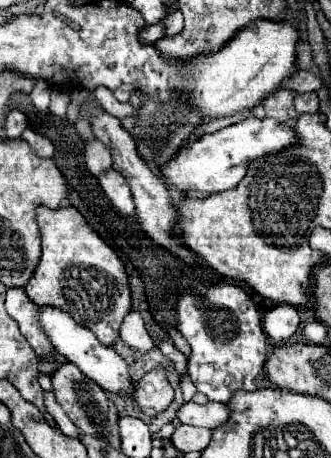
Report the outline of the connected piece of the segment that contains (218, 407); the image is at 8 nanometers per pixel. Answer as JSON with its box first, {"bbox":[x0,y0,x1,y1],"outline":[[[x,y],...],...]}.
{"bbox":[176,401,228,427],"outline":[[[194,401],[184,403],[178,411],[176,411],[176,419],[178,423],[186,423],[186,425],[196,425],[196,427],[218,427],[222,423],[226,423],[228,419],[228,407],[224,403],[206,403],[206,405],[198,405]]]}

